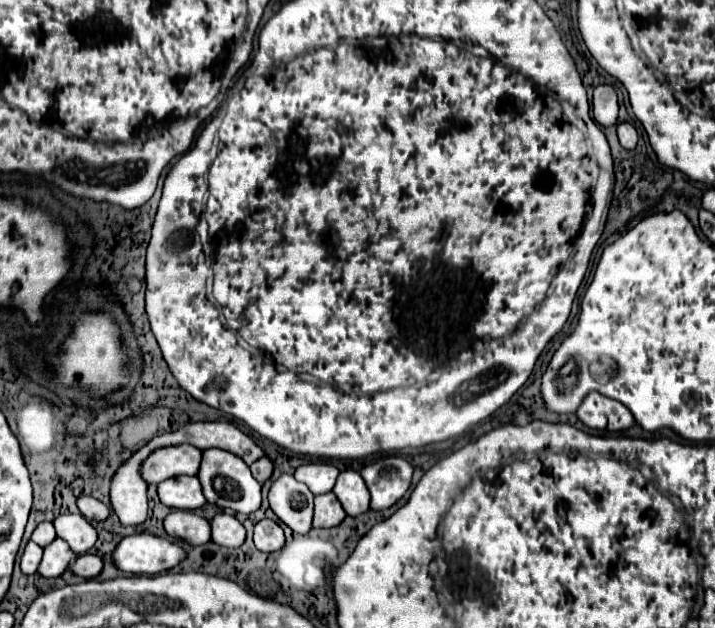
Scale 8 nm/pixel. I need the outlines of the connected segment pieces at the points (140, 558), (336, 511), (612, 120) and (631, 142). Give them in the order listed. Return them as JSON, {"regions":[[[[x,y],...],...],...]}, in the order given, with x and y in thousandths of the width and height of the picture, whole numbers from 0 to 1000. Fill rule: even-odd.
{"regions":[[[[192,849],[172,855],[158,877],[158,900],[178,916],[220,916],[259,890],[259,877],[234,858]]],[[[466,785],[443,788],[441,791],[441,823],[438,839],[469,839],[483,826],[483,814],[474,801],[474,795]]],[[[838,135],[829,145],[829,186],[838,199],[855,202],[863,199],[863,148],[855,135]]],[[[866,196],[863,199],[863,215],[866,215],[866,228],[871,231],[871,237],[883,240],[891,231],[891,209],[885,199],[880,196]]]]}

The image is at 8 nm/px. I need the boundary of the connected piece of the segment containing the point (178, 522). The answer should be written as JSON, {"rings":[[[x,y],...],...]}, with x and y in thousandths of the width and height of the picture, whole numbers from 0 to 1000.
{"rings":[[[242,814],[231,823],[228,839],[234,852],[253,858],[264,868],[284,868],[295,858],[292,830],[267,814]]]}

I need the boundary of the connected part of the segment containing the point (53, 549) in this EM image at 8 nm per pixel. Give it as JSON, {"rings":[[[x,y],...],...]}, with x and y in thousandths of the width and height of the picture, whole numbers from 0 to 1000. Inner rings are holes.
{"rings":[[[77,858],[60,874],[60,890],[55,896],[52,912],[60,919],[83,919],[105,890],[105,881],[97,874],[97,868],[85,858]]]}

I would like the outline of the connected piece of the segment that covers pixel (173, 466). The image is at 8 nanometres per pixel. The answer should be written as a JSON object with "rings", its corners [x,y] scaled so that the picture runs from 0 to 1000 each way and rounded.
{"rings":[[[270,709],[225,712],[197,740],[197,760],[206,772],[220,772],[248,756],[276,756],[281,737],[281,715]]]}

